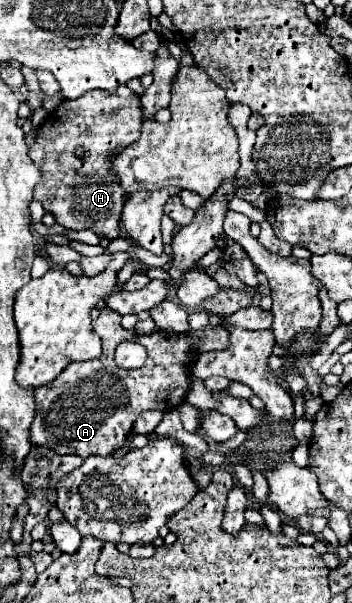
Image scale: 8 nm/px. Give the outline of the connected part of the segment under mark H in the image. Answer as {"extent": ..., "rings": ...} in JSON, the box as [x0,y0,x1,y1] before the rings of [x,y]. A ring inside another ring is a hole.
{"extent":[29,87,141,239],"rings":[[[119,87],[115,93],[107,93],[101,89],[87,91],[77,99],[63,99],[41,123],[37,129],[37,141],[29,149],[29,157],[33,163],[41,169],[41,183],[35,185],[35,199],[43,203],[45,211],[49,211],[59,225],[65,229],[91,229],[101,239],[117,239],[121,225],[119,217],[127,199],[127,193],[123,193],[123,187],[119,185],[119,177],[111,173],[111,157],[115,153],[123,151],[127,145],[135,143],[141,135],[141,105],[139,97],[129,87]],[[77,151],[83,151],[79,157]]]}

